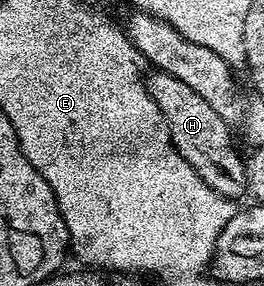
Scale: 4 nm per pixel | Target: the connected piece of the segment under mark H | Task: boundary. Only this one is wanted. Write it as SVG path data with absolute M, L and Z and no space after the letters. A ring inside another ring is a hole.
M152 69L147 72L146 82L150 97L154 97L154 105L158 105L164 124L168 126L174 149L186 157L190 169L194 169L194 173L214 189L214 193L233 201L239 200L239 195L243 196L248 190L248 168L245 156L240 156L232 144L233 128L222 121L216 110L199 93L194 93L190 85L178 81L178 77Z

